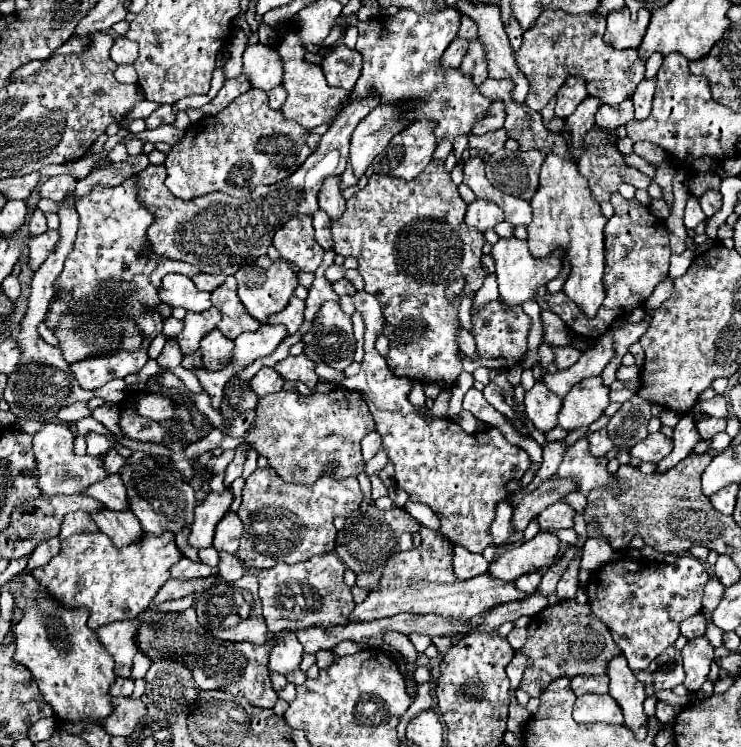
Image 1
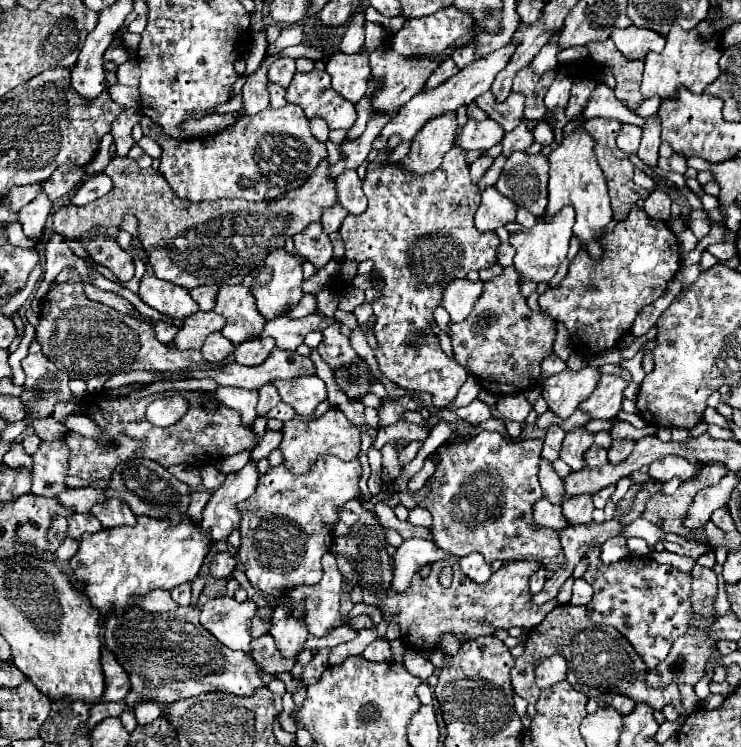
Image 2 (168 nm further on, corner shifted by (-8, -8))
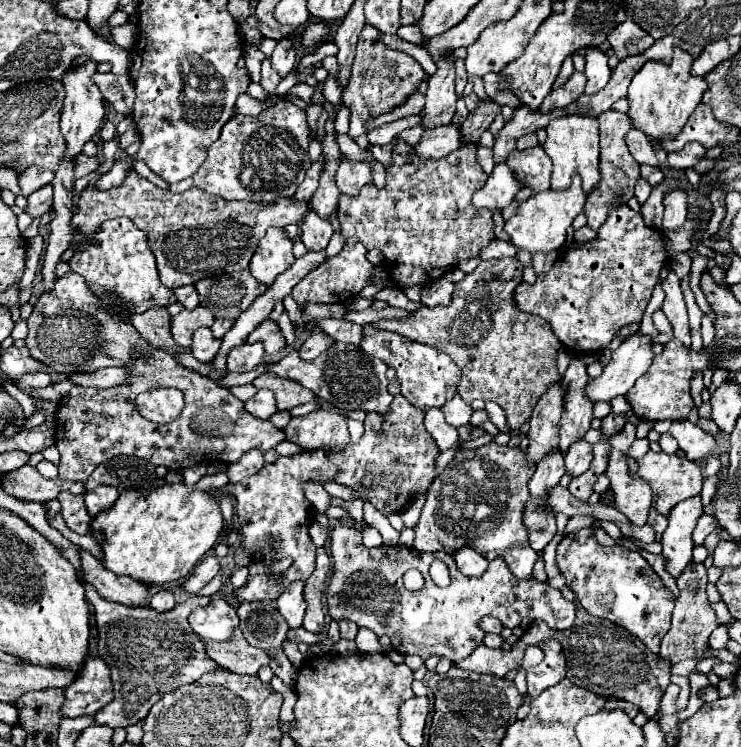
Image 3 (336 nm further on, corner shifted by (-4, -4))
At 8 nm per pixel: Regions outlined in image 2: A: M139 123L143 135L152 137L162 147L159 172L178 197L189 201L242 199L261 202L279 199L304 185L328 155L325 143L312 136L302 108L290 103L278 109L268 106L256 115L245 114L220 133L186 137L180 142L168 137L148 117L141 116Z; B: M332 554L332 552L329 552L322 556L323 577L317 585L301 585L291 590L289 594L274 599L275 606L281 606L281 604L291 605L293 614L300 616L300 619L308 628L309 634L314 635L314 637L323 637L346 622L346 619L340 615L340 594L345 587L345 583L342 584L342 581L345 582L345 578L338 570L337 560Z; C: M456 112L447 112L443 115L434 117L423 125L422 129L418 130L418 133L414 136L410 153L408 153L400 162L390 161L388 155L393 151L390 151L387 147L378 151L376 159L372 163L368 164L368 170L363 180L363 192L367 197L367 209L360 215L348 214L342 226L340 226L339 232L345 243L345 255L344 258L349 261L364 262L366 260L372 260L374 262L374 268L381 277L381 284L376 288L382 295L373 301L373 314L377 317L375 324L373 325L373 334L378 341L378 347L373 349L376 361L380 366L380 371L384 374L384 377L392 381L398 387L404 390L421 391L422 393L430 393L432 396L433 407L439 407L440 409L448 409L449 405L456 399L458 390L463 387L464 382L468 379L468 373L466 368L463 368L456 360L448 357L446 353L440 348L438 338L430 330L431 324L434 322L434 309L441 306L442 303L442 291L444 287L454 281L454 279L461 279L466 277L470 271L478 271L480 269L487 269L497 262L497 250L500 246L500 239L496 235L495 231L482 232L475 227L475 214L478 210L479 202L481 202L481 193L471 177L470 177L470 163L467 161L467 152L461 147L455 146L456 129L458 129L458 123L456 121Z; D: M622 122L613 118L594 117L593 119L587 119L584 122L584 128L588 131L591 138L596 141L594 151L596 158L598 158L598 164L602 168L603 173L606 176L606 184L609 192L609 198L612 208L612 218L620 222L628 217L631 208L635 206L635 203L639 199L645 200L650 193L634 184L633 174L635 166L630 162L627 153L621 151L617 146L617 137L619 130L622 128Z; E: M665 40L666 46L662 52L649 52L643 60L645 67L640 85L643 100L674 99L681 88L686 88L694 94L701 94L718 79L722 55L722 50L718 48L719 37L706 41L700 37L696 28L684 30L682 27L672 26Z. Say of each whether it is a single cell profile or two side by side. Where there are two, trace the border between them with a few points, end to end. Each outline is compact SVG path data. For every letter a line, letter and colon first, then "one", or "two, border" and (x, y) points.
A: one
B: one
C: two, border (455, 146), (433, 171), (423, 175), (408, 171), (400, 161)
D: one
E: one

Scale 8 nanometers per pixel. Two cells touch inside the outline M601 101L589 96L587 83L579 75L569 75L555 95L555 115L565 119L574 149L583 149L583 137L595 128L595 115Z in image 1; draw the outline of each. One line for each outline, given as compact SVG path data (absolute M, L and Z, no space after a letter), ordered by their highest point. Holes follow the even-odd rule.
M569 75L556 92L555 115L566 120L586 97L589 97L586 80L579 75Z
M586 97L580 102L574 113L566 118L565 125L570 133L570 143L574 149L583 149L583 137L586 132L595 128L595 115L598 107L601 105L596 97Z

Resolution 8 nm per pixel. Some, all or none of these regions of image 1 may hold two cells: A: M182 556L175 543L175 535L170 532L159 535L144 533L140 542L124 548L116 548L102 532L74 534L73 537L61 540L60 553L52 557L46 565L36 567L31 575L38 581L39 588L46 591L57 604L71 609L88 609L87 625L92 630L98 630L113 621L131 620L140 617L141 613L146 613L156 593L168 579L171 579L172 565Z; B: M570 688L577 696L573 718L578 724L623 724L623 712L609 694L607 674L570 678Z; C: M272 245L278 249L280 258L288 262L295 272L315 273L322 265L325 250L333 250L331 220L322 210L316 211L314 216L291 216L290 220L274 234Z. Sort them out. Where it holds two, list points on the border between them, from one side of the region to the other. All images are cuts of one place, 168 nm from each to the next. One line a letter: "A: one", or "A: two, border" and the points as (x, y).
A: one
B: two, border (608, 693), (585, 692), (577, 696)
C: two, border (313, 216), (314, 238), (324, 250)

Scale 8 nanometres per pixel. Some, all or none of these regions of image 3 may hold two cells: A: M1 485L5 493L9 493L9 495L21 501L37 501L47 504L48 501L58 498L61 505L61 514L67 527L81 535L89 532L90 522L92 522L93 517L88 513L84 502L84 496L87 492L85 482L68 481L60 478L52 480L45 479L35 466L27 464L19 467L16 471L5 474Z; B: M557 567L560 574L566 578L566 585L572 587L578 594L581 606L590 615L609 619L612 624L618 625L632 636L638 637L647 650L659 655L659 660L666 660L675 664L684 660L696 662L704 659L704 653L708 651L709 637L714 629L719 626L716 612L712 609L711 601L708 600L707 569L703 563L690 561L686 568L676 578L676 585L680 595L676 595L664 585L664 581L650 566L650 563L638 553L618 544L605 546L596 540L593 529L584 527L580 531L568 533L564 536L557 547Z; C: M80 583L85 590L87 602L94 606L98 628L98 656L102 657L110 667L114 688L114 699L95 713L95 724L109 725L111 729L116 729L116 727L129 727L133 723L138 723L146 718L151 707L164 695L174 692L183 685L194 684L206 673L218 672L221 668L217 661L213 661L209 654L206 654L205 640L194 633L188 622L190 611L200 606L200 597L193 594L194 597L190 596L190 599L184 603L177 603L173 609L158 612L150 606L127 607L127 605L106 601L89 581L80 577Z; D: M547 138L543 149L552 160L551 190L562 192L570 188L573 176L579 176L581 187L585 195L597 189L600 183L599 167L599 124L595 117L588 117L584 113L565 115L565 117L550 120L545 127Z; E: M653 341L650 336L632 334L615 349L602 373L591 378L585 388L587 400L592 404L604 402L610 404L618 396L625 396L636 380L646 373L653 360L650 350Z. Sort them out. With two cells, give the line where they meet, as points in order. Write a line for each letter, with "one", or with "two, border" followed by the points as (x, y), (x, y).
A: two, border (83, 496), (63, 491), (58, 497)
B: two, border (676, 598), (672, 608), (669, 629), (661, 639), (657, 653)
C: one
D: one
E: one

